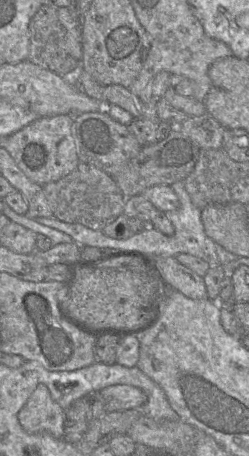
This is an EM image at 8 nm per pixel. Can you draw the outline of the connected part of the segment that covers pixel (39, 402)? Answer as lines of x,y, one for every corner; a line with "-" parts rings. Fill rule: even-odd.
38,384
26,404
18,413
18,420
28,434
48,433
56,439
64,437
64,410
52,399
48,388

